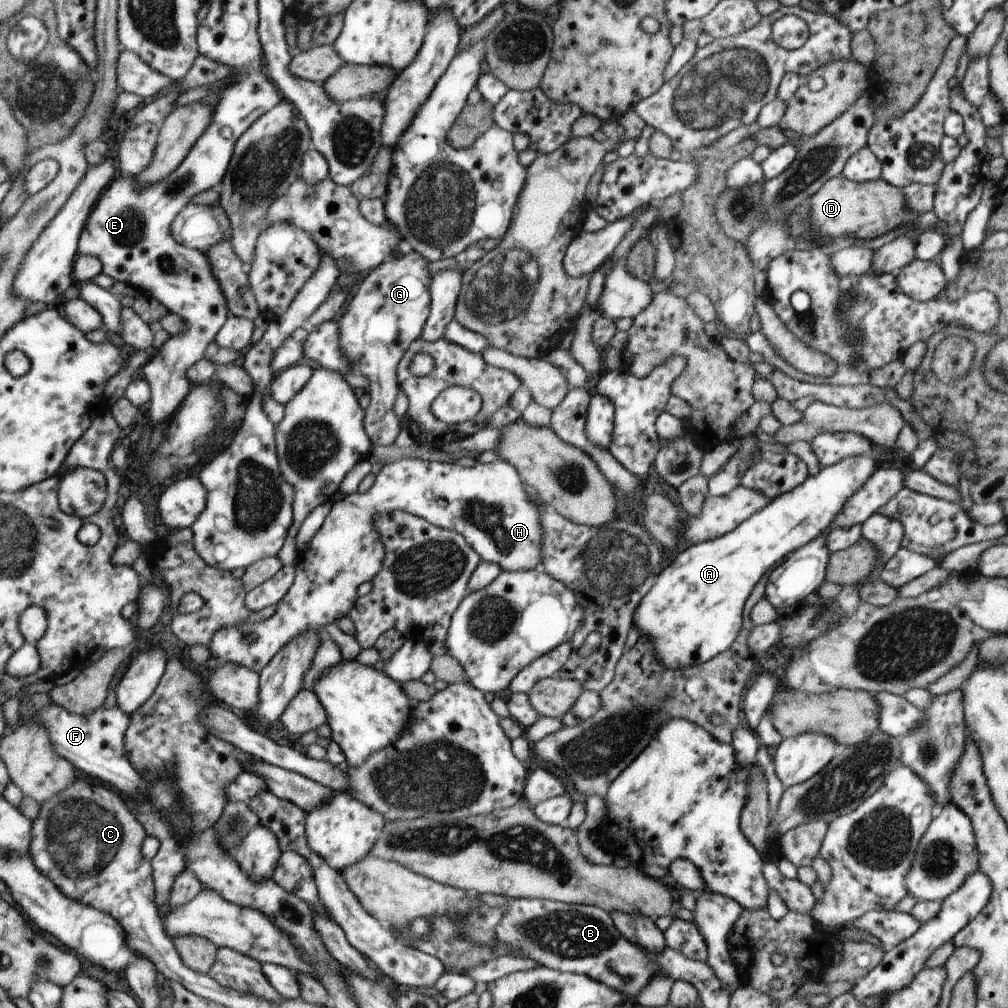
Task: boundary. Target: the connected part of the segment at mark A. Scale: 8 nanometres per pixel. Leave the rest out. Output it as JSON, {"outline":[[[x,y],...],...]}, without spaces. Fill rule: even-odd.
{"outline":[[[874,456],[846,457],[836,464],[823,467],[818,474],[808,475],[799,487],[772,499],[766,507],[755,512],[731,532],[714,540],[683,546],[669,566],[653,574],[647,595],[642,597],[632,615],[632,624],[637,624],[639,634],[645,630],[653,638],[656,648],[654,657],[665,667],[676,668],[705,663],[727,651],[741,629],[745,600],[760,578],[793,552],[823,534],[843,512],[847,500],[868,482],[876,470]]]}

